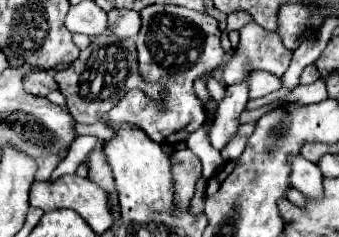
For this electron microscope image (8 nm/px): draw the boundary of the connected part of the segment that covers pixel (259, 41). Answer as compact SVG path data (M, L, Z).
M249 22L239 30L239 48L223 64L227 74L227 86L245 80L245 72L267 70L275 76L283 76L291 62L291 50L285 50L281 38L275 32L263 30L259 24Z

